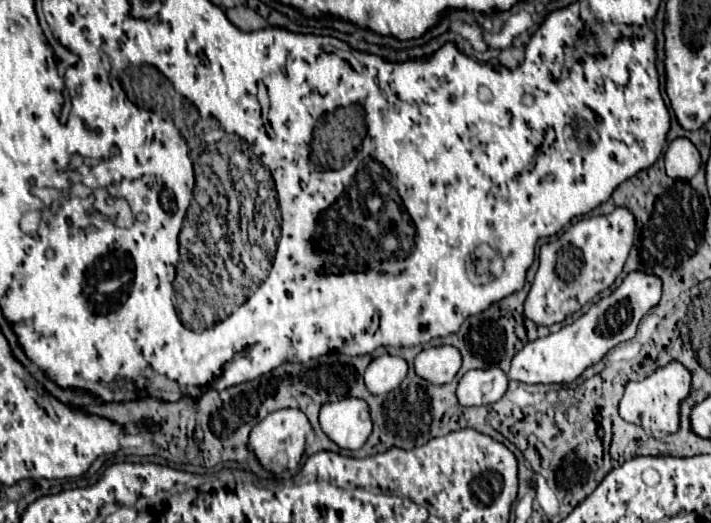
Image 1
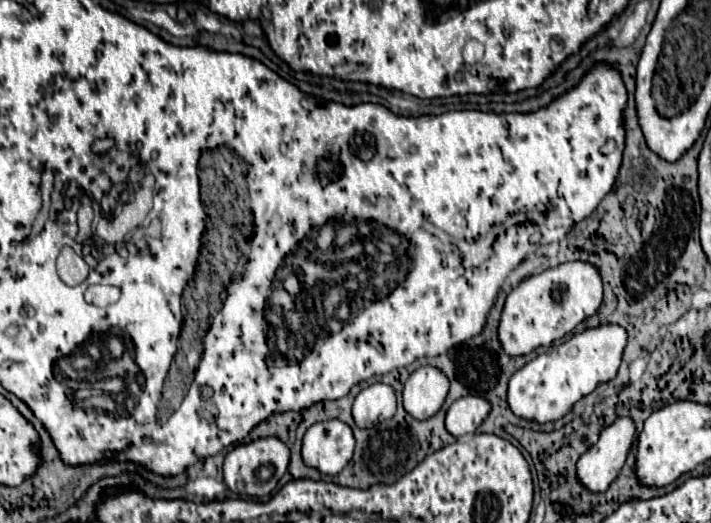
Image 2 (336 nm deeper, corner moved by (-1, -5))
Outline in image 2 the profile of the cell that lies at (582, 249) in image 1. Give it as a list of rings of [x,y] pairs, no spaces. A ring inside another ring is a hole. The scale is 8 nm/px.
[[[570,261],[540,275],[524,279],[506,299],[498,337],[508,355],[528,355],[540,345],[562,339],[586,317],[594,315],[602,303],[602,277],[598,267],[588,261]]]

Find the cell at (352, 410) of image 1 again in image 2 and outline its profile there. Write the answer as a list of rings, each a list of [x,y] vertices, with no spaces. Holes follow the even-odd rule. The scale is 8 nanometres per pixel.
[[[338,421],[314,423],[302,441],[304,463],[316,467],[320,473],[338,475],[354,453],[354,433],[352,429]]]

